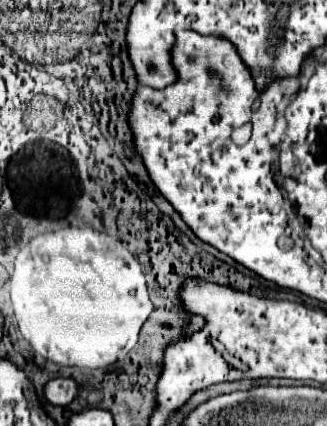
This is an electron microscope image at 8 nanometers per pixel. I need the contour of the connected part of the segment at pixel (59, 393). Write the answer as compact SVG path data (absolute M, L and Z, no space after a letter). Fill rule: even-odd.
M57 377L45 383L43 387L43 397L49 405L61 405L61 407L69 405L75 395L77 395L77 383L73 379Z

